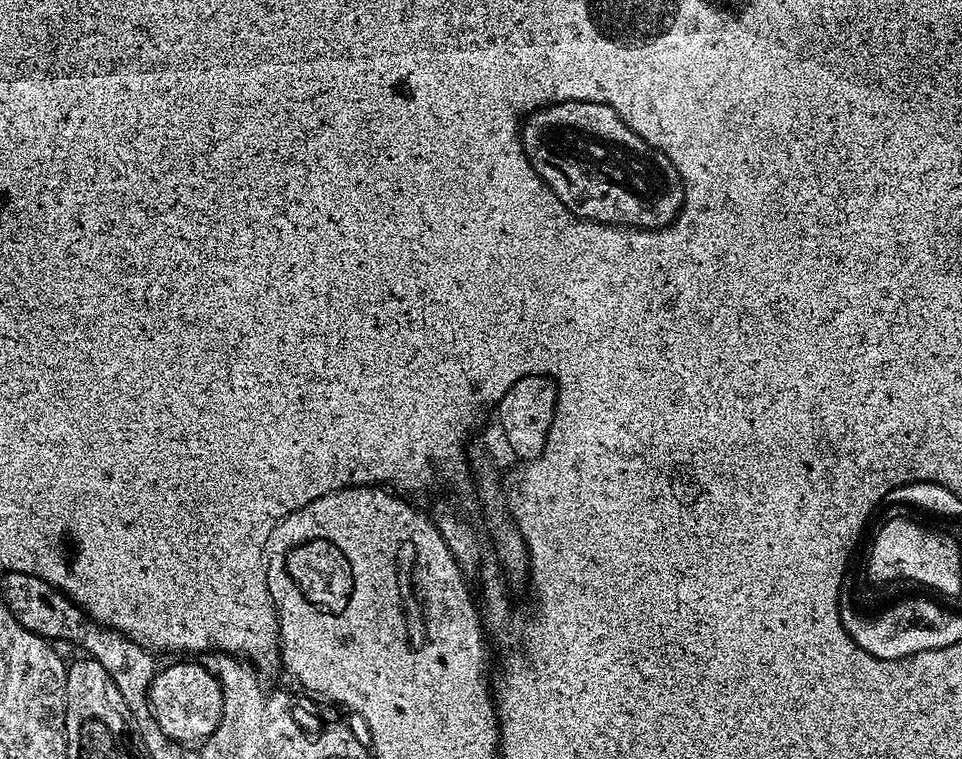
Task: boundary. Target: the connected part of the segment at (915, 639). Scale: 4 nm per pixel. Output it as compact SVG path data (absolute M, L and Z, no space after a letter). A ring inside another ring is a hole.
M884 598L872 602L864 600L860 604L860 612L849 611L845 615L844 625L850 638L854 638L854 642L862 650L883 660L897 660L913 656L922 650L941 647L941 637L932 636L932 627L935 624L937 627L938 621L945 612L945 605L939 602L931 604L928 600L908 598ZM908 628L916 628L916 632L908 632Z

